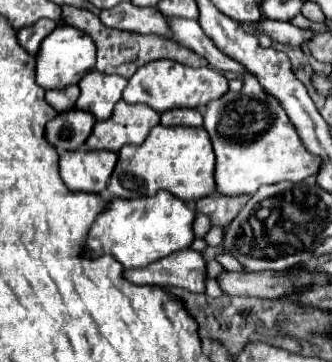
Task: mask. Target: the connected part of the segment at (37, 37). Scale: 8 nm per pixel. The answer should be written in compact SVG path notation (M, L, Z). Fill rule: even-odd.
M41 19L41 21L37 21L35 25L31 25L31 27L23 27L19 33L17 33L17 41L19 41L19 45L25 49L25 51L29 51L31 55L37 55L37 49L41 47L41 41L55 29L55 21L51 21L51 19Z

